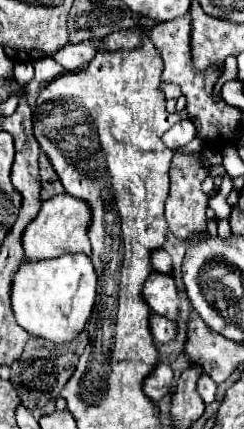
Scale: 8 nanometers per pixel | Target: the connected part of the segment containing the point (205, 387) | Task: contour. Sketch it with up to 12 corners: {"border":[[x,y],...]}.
{"border":[[206,374],[198,380],[198,394],[204,404],[216,400],[216,384]]}

